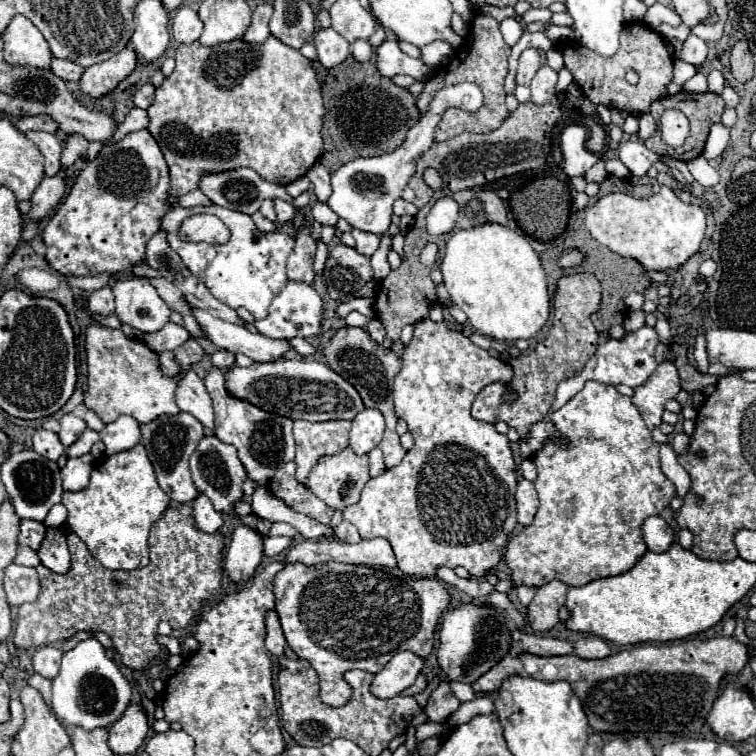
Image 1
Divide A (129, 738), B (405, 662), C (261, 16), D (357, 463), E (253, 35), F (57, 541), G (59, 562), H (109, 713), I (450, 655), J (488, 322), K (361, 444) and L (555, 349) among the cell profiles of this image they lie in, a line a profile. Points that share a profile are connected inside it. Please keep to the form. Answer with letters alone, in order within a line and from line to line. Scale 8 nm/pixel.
A
B
C E
D
F G
H
I
J
K
L

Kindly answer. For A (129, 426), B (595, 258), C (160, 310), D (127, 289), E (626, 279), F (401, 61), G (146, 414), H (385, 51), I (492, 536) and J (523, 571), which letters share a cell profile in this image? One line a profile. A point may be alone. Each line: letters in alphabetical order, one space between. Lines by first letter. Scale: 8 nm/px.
A
B E
C D
F H
G
I
J

